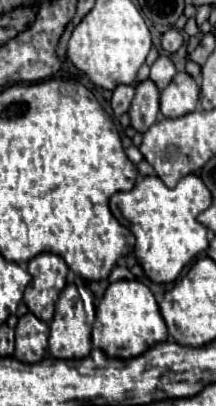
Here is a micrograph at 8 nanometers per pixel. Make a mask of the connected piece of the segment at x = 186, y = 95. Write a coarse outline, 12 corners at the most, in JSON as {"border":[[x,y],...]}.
{"border":[[177,72],[161,92],[161,114],[179,118],[197,108],[199,86]]}

